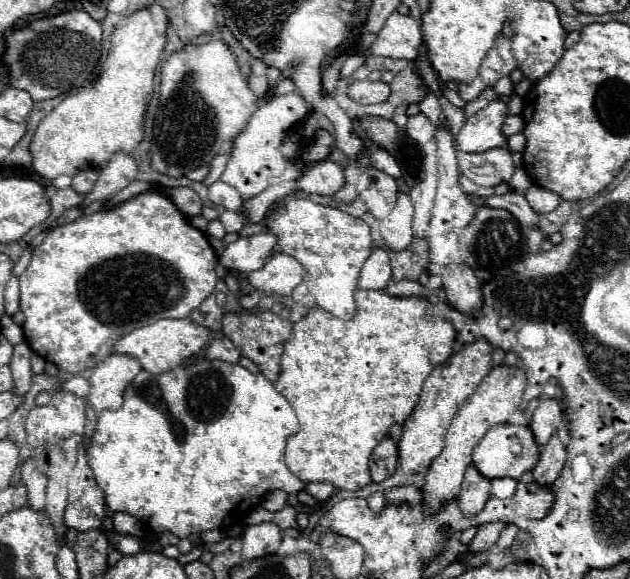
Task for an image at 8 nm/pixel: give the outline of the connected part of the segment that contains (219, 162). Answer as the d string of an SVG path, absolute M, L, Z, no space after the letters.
M228 151L228 153L220 153L220 155L216 155L216 157L212 159L212 163L210 163L210 173L208 173L206 181L204 181L206 185L212 185L214 181L220 179L220 175L222 175L228 159L230 159L230 151Z

